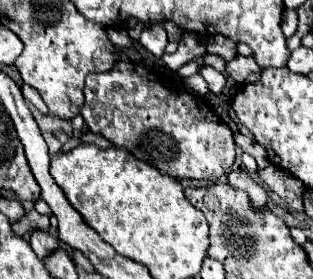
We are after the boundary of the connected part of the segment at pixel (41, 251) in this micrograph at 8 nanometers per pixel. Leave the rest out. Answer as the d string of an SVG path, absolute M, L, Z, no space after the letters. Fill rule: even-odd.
M36 230L36 232L32 232L32 236L30 236L30 246L32 246L32 250L34 250L34 254L40 258L40 260L44 260L48 254L52 254L54 250L58 250L58 240L54 238L54 236L48 236L46 232L40 232L40 230Z

